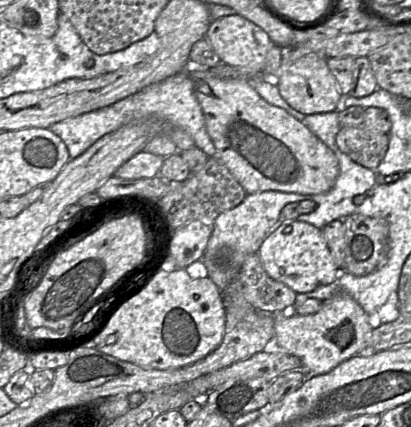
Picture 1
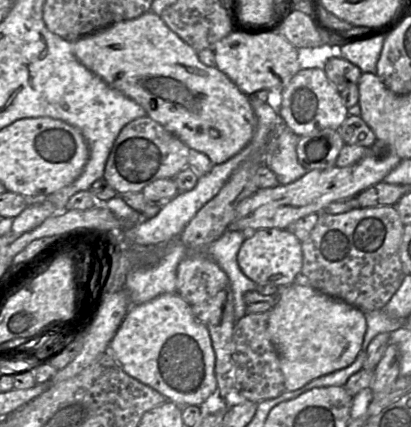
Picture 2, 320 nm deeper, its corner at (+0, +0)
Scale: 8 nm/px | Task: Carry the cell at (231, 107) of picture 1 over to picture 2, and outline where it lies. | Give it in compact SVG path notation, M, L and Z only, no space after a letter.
M151 10L135 19L117 22L70 43L74 56L82 65L110 87L142 106L147 117L162 125L190 149L204 153L214 165L226 162L251 141L257 118L250 97L217 67L204 65L197 52Z

